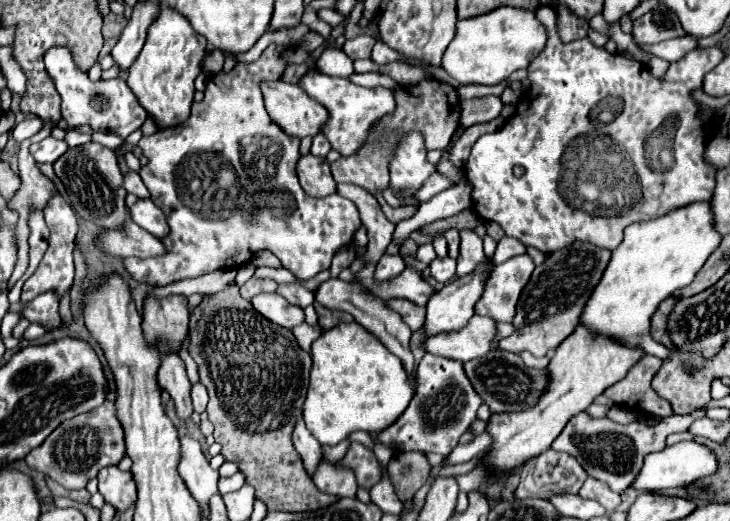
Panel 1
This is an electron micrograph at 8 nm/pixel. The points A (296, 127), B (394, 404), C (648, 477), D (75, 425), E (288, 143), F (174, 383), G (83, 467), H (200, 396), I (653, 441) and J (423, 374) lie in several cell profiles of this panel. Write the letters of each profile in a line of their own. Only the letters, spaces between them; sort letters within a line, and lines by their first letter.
A
B
C
D G
E
F
H
I
J

